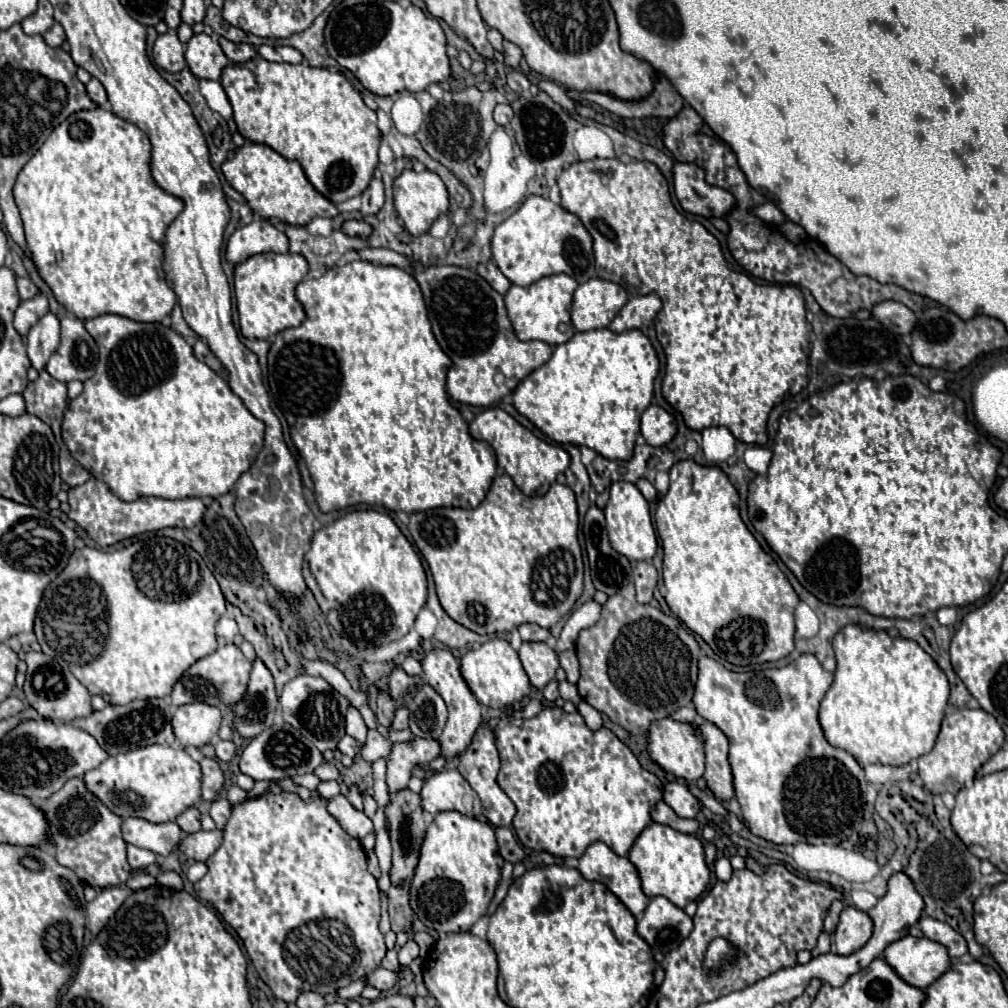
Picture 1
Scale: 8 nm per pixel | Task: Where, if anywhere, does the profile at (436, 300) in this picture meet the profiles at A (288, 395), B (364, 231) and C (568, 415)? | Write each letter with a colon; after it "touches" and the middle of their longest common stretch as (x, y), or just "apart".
A: touches (433, 333)
B: apart
C: touches (533, 371)

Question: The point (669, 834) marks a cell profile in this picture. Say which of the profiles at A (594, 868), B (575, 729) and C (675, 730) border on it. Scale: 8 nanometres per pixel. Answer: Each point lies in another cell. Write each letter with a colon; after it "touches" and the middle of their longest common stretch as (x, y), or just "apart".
A: touches (639, 876)
B: touches (637, 837)
C: apart

